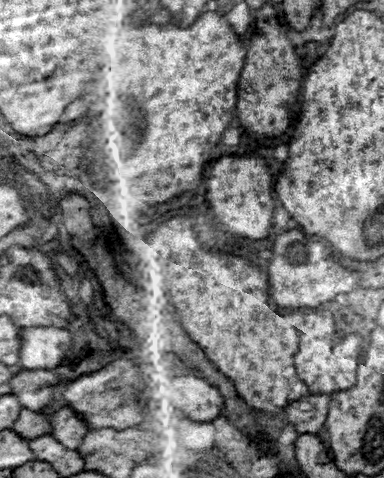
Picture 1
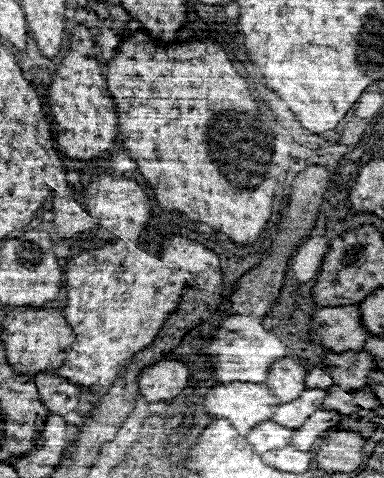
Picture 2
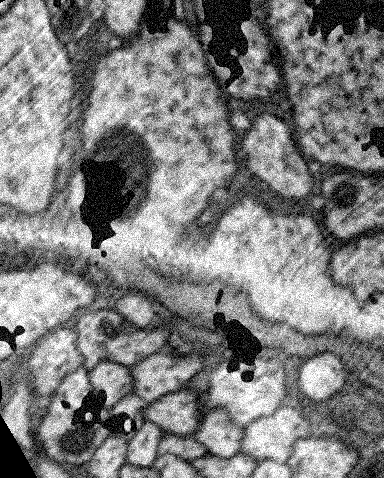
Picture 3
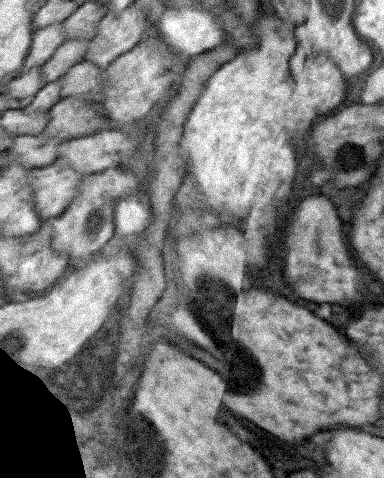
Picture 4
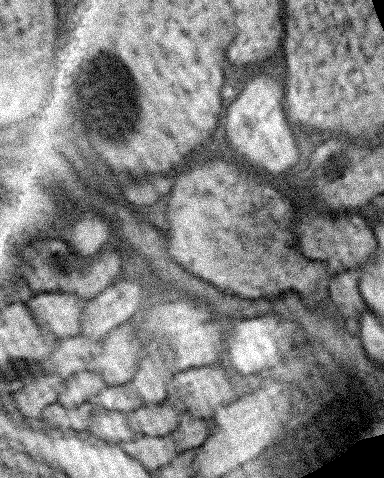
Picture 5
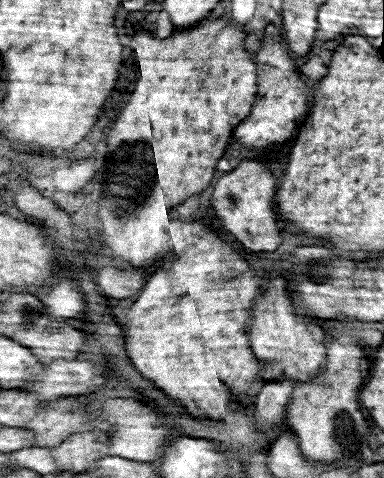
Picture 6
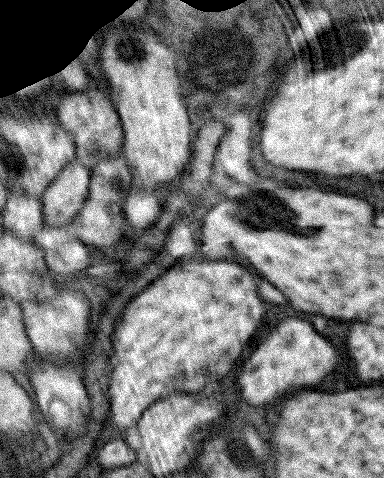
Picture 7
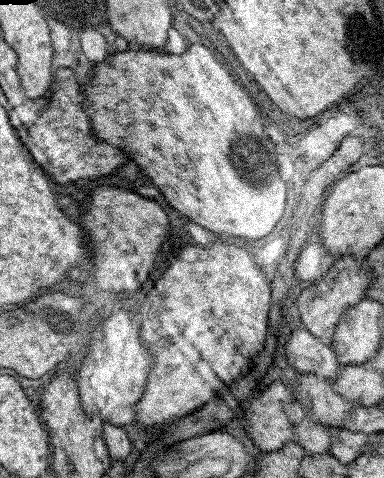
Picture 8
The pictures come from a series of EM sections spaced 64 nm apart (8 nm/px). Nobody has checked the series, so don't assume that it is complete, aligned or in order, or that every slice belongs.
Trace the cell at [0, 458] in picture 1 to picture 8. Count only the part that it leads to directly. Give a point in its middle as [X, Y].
[367, 473]

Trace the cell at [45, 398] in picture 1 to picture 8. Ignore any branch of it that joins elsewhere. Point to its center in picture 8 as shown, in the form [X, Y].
[325, 405]

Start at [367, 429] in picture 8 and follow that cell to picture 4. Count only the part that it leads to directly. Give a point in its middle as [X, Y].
[16, 121]

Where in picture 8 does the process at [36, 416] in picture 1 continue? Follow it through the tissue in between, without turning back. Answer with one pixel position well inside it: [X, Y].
[344, 448]

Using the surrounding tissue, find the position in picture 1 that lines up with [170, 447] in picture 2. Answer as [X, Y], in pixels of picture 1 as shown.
[193, 469]

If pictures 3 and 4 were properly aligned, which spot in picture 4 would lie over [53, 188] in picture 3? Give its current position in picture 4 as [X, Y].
[178, 345]

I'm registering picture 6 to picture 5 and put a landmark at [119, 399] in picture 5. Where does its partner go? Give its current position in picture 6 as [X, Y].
[32, 460]

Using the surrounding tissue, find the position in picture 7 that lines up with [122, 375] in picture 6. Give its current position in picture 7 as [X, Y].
[116, 290]

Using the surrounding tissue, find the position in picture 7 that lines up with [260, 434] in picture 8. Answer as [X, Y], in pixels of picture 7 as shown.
[54, 351]

